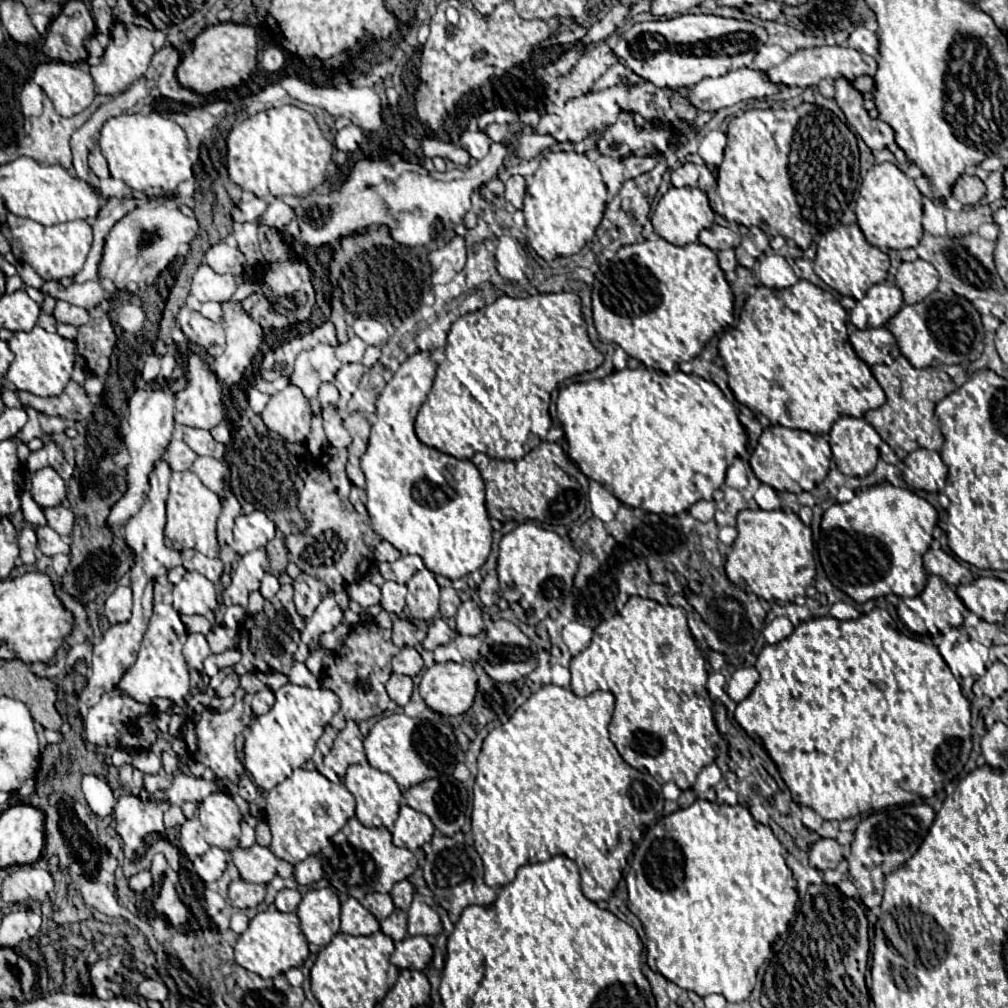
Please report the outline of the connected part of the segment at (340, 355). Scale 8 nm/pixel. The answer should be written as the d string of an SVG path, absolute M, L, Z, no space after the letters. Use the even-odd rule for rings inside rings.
M351 335L345 345L339 345L335 349L335 355L341 363L361 363L365 349L367 349L367 345L357 335Z

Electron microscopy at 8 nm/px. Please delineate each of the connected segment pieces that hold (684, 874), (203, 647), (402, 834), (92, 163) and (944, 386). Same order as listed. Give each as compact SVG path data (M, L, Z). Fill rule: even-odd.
M697 799L687 809L679 809L675 813L671 813L669 817L663 817L661 823L657 823L657 827L649 829L643 835L641 843L635 847L633 861L631 861L631 871L625 879L627 881L627 891L629 891L629 909L641 919L643 929L645 929L648 937L646 944L647 964L653 971L661 973L667 981L679 985L685 991L693 991L699 997L719 993L731 1003L745 1001L751 995L753 987L755 987L755 975L757 975L759 967L772 957L773 941L787 931L789 919L795 915L799 895L797 895L795 887L791 887L789 879L791 879L791 871L785 865L785 857L781 853L781 843L773 835L771 827L765 827L765 825L757 823L751 817L751 813L747 809L743 809L741 805L729 807L725 803L719 805L719 803L709 803L705 799Z
M191 633L183 645L183 655L185 655L185 661L189 665L189 669L195 669L195 671L203 671L203 661L211 655L211 649L205 641L205 635L201 633Z
M403 805L391 835L397 847L407 847L409 851L417 851L419 847L431 841L433 831L435 827L427 815L411 809L409 805Z
M95 147L89 155L89 167L99 179L109 179L109 169L107 169L107 159L101 155L99 147Z
M899 357L891 367L873 365L871 371L879 381L879 385L883 387L887 401L875 413L869 413L867 419L875 427L875 431L881 435L881 439L895 451L895 455L903 459L905 455L909 455L919 447L925 447L931 451L941 449L943 435L939 431L939 423L933 411L935 411L935 405L957 387L953 379L937 367L915 369L905 357Z

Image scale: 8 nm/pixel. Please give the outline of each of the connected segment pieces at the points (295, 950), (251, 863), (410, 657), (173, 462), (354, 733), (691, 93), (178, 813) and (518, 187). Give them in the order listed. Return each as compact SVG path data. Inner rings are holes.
M277 909L257 913L249 921L249 929L241 933L235 943L235 961L263 979L275 979L277 975L287 973L291 967L301 967L307 957L309 947L299 929L299 917L295 913L279 913Z
M253 845L251 849L233 849L233 863L235 867L239 869L241 877L249 883L269 883L275 875L277 875L277 865L279 865L279 859L267 849L267 847L261 847L261 845Z
M403 647L401 653L397 657L393 657L393 673L415 677L421 669L423 669L423 659L411 647Z
M173 439L167 447L167 461L171 465L173 471L191 471L193 467L193 461L197 457L207 457L207 456L198 456L185 441L181 439Z
M347 721L347 727L339 731L331 752L324 757L320 773L334 783L341 782L346 770L353 763L365 765L365 751L363 751L363 735L355 721ZM334 776L339 780L334 780Z
M737 69L717 79L703 79L693 89L687 89L689 101L701 111L719 111L747 99L761 99L783 91L785 85L771 83L765 71Z
M171 807L171 809L167 811L167 827L179 827L179 825L183 825L183 823L185 823L183 811L181 811L179 807Z
M515 175L505 183L505 201L509 213L523 209L523 197L525 197L525 179L521 175Z

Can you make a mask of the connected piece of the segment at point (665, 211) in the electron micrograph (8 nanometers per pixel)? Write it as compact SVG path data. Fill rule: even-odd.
M669 187L669 191L661 197L661 201L657 203L655 211L653 211L653 217L651 217L651 223L655 227L655 233L663 239L667 239L669 243L677 245L677 247L683 247L683 245L689 245L689 243L697 243L697 237L699 237L699 231L703 229L709 229L715 221L715 213L713 209L709 207L709 199L703 191L699 189L691 189L691 187Z

